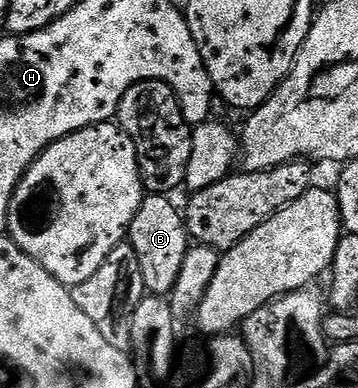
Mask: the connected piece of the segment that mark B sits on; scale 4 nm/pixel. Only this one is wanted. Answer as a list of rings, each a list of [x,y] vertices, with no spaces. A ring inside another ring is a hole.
[[[164,195],[145,196],[136,218],[130,222],[130,244],[138,255],[144,288],[152,295],[168,295],[172,292],[190,246],[188,227],[181,210],[176,210],[168,200]]]

